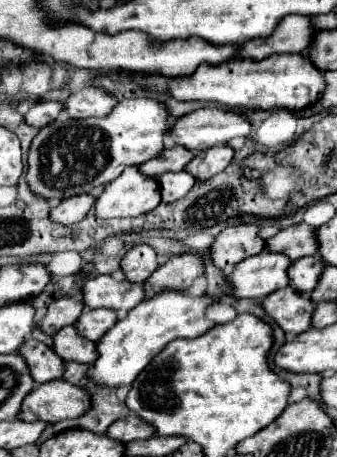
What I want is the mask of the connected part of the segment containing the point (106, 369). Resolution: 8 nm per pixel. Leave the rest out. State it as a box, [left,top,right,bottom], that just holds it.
[88,291,216,387]

